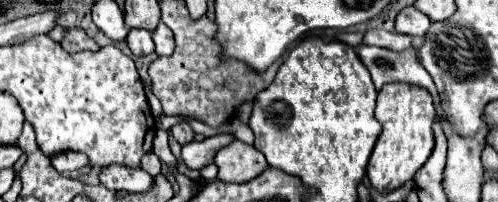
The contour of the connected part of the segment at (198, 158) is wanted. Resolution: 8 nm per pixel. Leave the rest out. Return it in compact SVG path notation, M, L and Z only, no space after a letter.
M229 134L205 138L201 142L189 142L181 148L181 162L191 170L201 170L203 166L211 164L217 150L227 146L229 142L233 142L233 136L229 136Z

